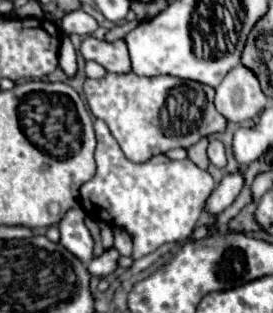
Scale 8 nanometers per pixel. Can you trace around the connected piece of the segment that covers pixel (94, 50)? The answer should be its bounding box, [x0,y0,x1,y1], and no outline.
[81,36,131,74]

